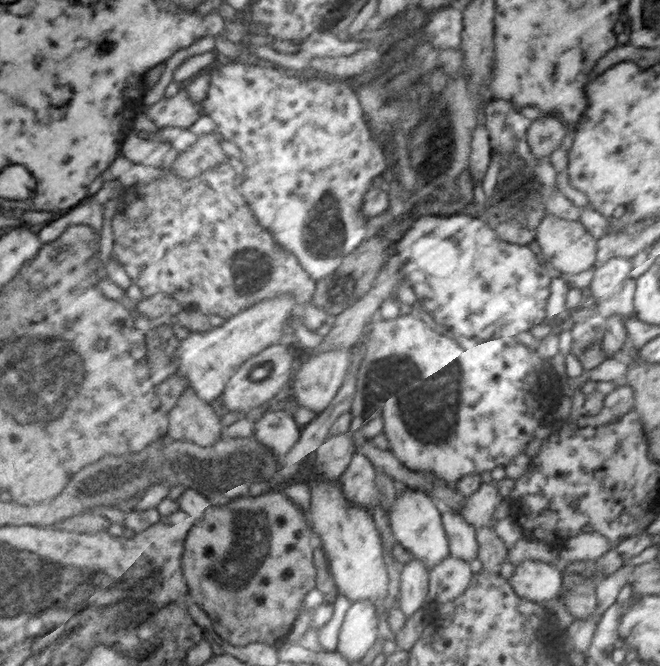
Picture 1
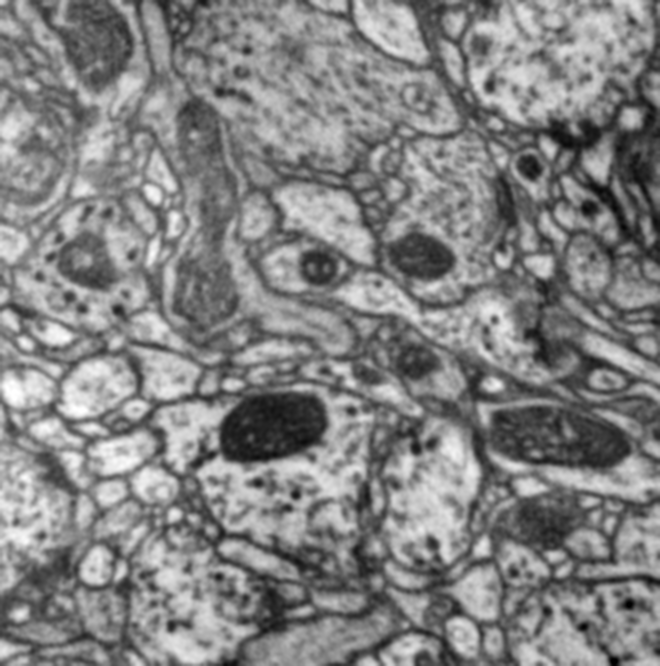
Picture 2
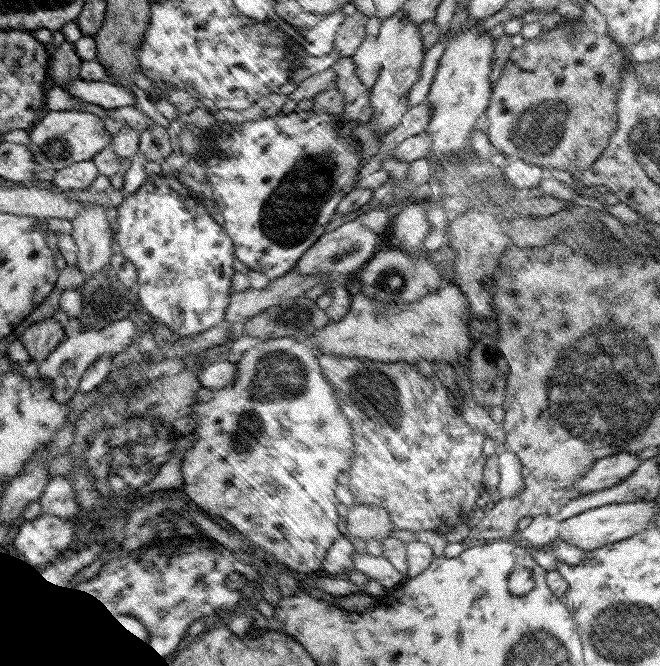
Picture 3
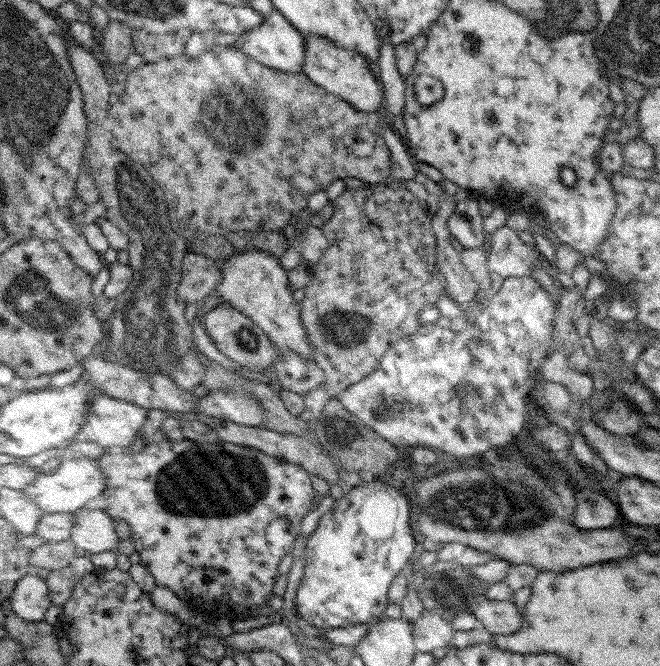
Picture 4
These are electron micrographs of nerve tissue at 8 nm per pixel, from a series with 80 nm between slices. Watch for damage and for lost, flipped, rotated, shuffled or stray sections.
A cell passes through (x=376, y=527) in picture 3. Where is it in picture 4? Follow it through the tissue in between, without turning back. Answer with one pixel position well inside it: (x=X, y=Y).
(x=460, y=287)

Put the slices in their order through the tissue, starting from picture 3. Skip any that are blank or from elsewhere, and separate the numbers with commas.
3, 1, 4, 2

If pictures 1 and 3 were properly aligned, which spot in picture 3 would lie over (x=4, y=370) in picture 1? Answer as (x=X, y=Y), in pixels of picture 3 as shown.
(x=621, y=417)

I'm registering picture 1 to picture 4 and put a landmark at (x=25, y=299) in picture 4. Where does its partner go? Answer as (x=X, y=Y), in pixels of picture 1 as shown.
(x=236, y=572)

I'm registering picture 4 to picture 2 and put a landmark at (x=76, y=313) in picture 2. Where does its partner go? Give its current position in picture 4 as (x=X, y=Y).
(x=18, y=350)

